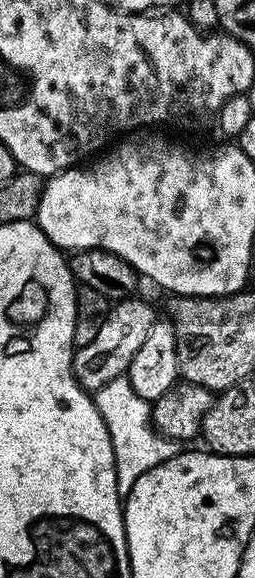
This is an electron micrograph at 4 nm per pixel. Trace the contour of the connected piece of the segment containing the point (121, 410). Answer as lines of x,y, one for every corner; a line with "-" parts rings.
128,376
111,379
111,383
95,390
92,399
99,415
103,415
103,423
107,423
107,431
111,435
117,492
127,495
131,487
135,487
135,479
139,479
139,475
151,471
151,467
171,459
179,452
178,442
164,437
153,428
150,402
139,399
139,395
135,393
135,387
131,387

